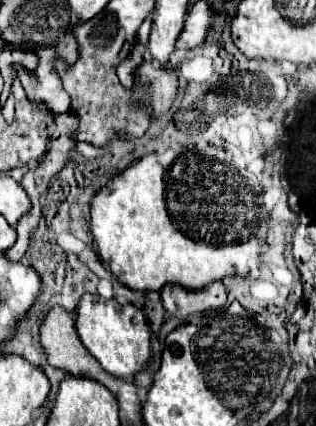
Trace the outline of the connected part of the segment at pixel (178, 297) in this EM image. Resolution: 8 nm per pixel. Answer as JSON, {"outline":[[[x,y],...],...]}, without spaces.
{"outline":[[[219,280],[207,284],[201,290],[185,290],[179,284],[167,284],[161,290],[161,302],[169,314],[183,318],[191,312],[223,308],[227,302],[227,292]]]}

